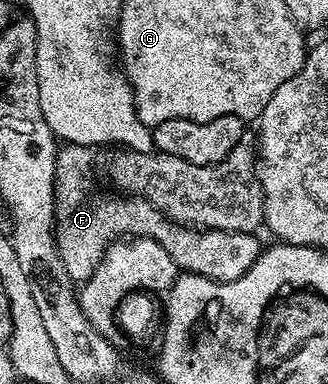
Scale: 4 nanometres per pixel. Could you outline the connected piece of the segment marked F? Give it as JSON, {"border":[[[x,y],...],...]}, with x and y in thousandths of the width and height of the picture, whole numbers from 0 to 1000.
{"border":[[[216,372],[189,378],[171,393],[165,438],[168,643],[174,643],[180,674],[189,677],[201,714],[213,719],[220,734],[250,740],[274,732],[287,721],[290,706],[299,703],[326,643],[341,630],[390,617],[479,628],[503,648],[503,656],[524,667],[549,706],[613,716],[634,732],[707,734],[732,727],[790,674],[802,654],[802,635],[793,635],[777,609],[704,609],[689,599],[591,599],[582,591],[552,589],[500,563],[479,539],[412,508],[363,510],[354,523],[329,521],[320,510],[280,510],[271,484],[284,453],[284,401],[290,396],[280,383]]]}

